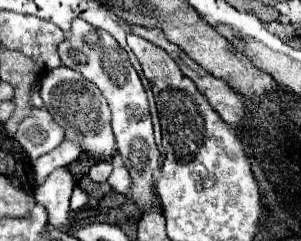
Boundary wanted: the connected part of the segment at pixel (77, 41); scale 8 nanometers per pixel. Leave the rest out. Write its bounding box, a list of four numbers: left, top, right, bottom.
[58,18,160,212]

